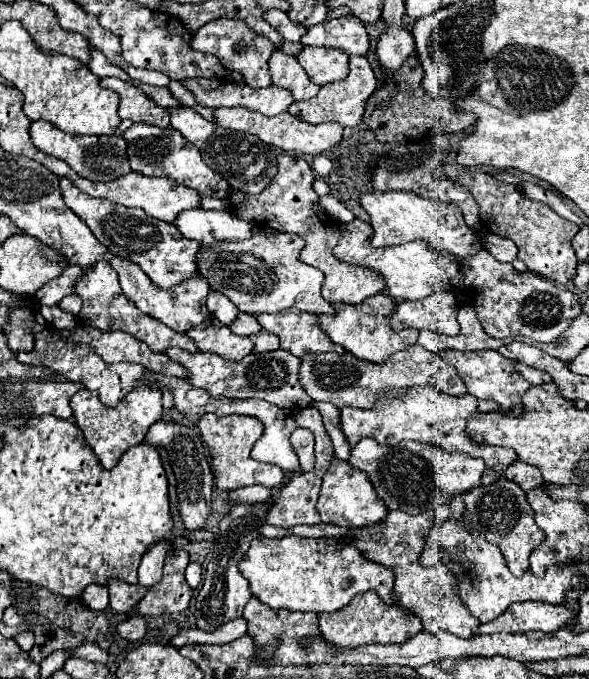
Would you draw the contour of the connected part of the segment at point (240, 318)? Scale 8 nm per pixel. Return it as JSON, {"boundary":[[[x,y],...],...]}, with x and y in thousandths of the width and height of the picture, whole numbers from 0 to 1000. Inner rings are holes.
{"boundary":[[[407,459],[407,462],[401,465],[401,471],[390,477],[390,486],[394,486],[397,492],[414,492],[414,495],[424,495],[424,492],[438,489],[438,486],[441,486],[441,480],[438,480],[438,474],[435,474],[435,465]]]}

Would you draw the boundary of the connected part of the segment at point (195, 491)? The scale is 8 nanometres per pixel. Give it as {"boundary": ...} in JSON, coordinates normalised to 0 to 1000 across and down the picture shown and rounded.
{"boundary":[[[261,622],[248,639],[248,651],[268,651],[275,660],[285,663],[285,677],[289,686],[299,698],[299,710],[302,710],[302,748],[306,748],[306,760],[309,769],[319,781],[336,781],[350,772],[350,763],[357,757],[357,736],[360,736],[360,719],[363,719],[363,701],[350,675],[350,663],[346,663],[346,651],[340,645],[340,636],[312,627],[312,624],[299,624],[299,622]]]}

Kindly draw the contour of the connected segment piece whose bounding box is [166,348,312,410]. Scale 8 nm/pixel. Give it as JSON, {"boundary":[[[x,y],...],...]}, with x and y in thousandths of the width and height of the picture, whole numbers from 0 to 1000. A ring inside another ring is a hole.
{"boundary":[[[289,513],[289,515],[282,515],[282,521],[323,545],[323,563],[329,568],[353,574],[357,583],[363,583],[363,586],[374,586],[374,583],[441,586],[441,589],[462,592],[462,595],[469,595],[475,601],[489,601],[489,604],[503,601],[503,595],[506,595],[506,604],[530,595],[530,586],[523,586],[520,574],[509,568],[509,560],[503,557],[509,551],[513,530],[503,527],[499,521],[492,521],[489,515],[472,513],[469,518],[452,518],[452,521],[428,518],[407,533],[390,533],[390,530],[380,530],[357,518],[323,521],[309,513]]]}

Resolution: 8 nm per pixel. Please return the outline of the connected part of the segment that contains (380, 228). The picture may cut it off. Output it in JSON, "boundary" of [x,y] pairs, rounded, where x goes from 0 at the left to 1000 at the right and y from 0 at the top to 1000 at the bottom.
{"boundary":[[[666,280],[666,283],[615,283],[611,286],[615,306],[628,315],[628,333],[635,339],[628,359],[635,365],[655,365],[672,359],[689,359],[696,353],[723,353],[737,368],[761,368],[778,383],[795,374],[808,374],[815,368],[815,356],[805,342],[791,333],[781,306],[764,297],[740,297],[713,292],[693,280]]]}

